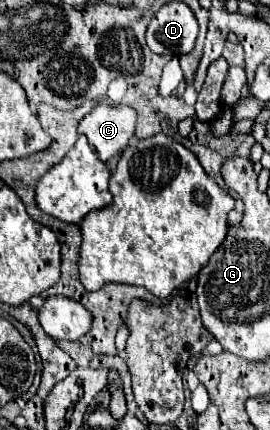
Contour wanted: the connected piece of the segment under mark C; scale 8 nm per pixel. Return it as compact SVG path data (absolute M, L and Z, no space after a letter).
M96 105L78 125L78 133L88 137L90 147L102 161L108 161L116 153L128 147L136 129L136 111L128 105Z

